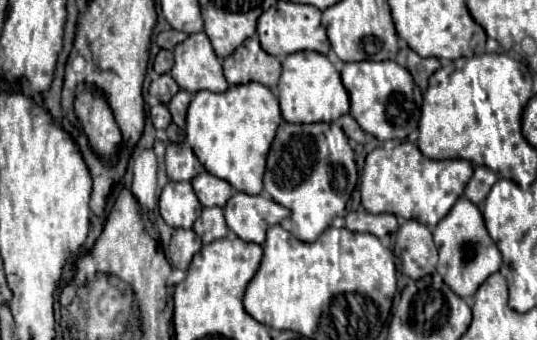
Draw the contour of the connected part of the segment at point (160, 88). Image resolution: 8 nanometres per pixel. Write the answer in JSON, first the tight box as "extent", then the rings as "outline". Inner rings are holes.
{"extent":[148,73,180,105],"outline":[[[164,73],[164,75],[156,77],[156,79],[150,83],[150,89],[148,89],[148,91],[150,91],[150,95],[158,97],[164,105],[168,105],[170,99],[180,91],[180,87],[178,87],[178,83],[172,79],[170,73]]]}

